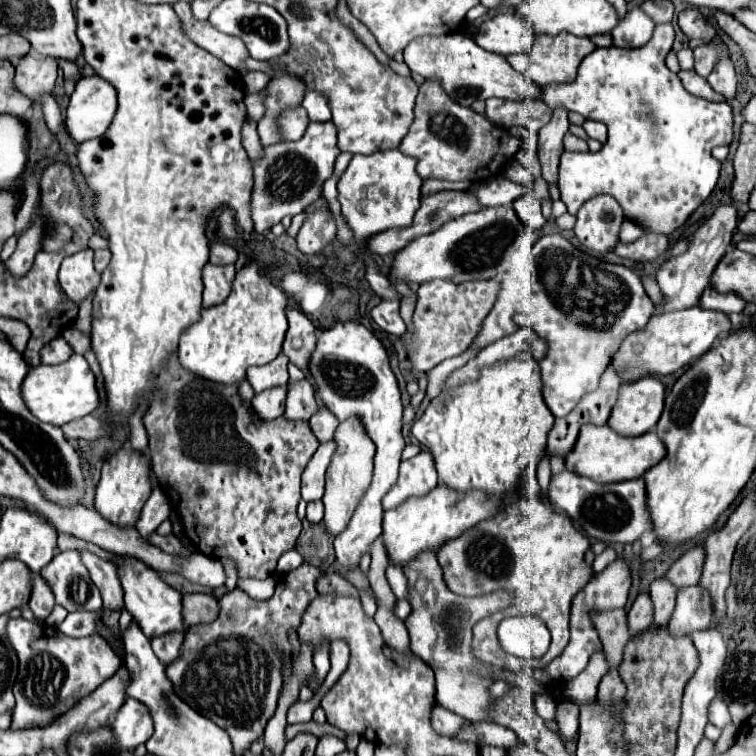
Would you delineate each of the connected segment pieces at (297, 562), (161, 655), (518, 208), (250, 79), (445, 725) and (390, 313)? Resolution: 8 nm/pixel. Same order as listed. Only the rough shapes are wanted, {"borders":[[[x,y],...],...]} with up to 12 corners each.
{"borders":[[[287,550],[277,564],[277,574],[289,574],[305,560],[297,550]],[[183,634],[151,638],[151,648],[165,666],[177,660]],[[533,192],[517,198],[513,210],[523,224],[541,230],[547,222]],[[260,71],[243,78],[247,92],[255,94],[269,76]],[[437,706],[433,728],[439,734],[455,736],[469,720]],[[385,298],[371,316],[385,332],[407,330],[399,314],[401,298]]]}

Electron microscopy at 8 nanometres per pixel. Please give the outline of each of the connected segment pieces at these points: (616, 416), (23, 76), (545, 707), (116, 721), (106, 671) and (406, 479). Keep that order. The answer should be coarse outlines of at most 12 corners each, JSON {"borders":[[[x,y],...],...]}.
{"borders":[[[643,376],[619,390],[609,426],[641,436],[665,406],[659,378]],[[27,54],[17,64],[13,86],[41,104],[53,92],[55,58]],[[535,694],[535,708],[543,720],[555,718],[557,702],[549,694]],[[127,698],[109,728],[121,750],[145,744],[153,722]],[[15,618],[9,730],[47,726],[121,666],[99,634]],[[429,450],[403,460],[383,498],[391,510],[437,486]]]}

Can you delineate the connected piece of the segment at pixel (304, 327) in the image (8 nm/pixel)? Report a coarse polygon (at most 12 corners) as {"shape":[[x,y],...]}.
{"shape":[[287,310],[283,354],[305,372],[317,342],[301,310]]}

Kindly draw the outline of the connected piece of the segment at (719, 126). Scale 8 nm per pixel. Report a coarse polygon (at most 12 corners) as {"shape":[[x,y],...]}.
{"shape":[[675,32],[595,48],[551,110],[601,120],[599,152],[563,152],[576,215],[613,194],[669,235],[713,192],[727,102],[665,66]]}

